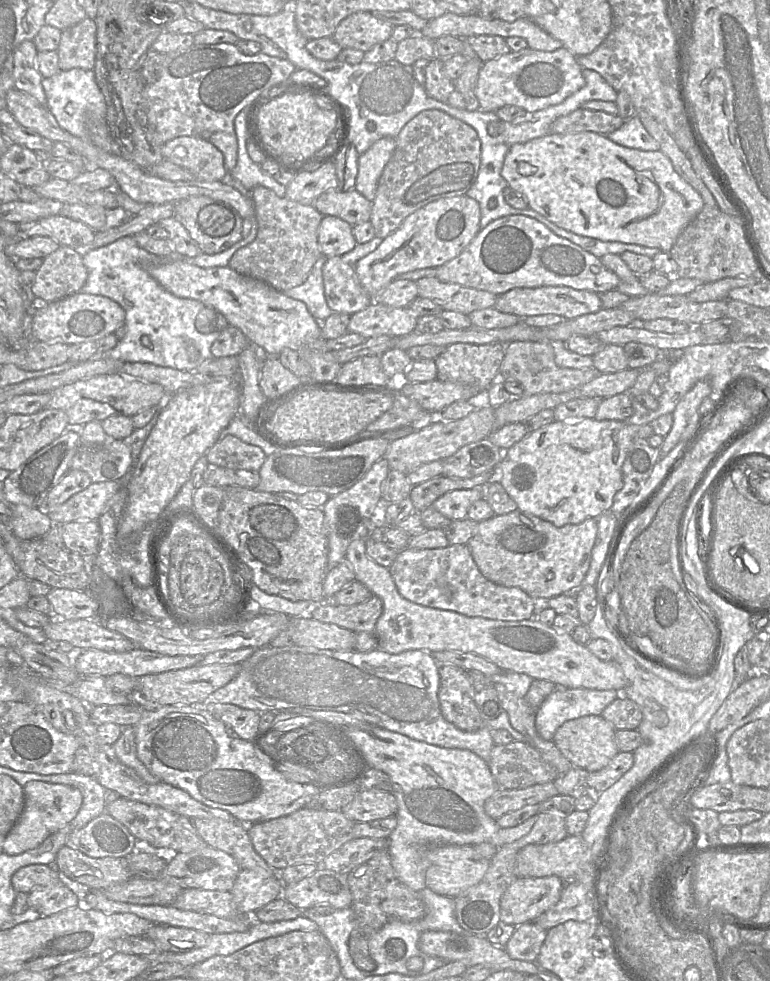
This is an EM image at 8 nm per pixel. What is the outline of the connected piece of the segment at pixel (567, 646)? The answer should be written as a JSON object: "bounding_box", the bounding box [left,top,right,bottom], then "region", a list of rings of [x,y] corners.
{"bounding_box":[345,539,627,692],"region":[[[356,539],[349,544],[345,560],[352,566],[355,580],[365,585],[383,602],[383,612],[378,618],[374,630],[377,648],[382,651],[390,654],[399,654],[408,650],[423,650],[430,653],[439,651],[471,652],[495,663],[502,671],[524,673],[533,679],[551,681],[558,687],[614,689],[621,692],[627,685],[627,678],[616,661],[599,659],[590,652],[587,646],[575,642],[571,634],[559,633],[554,627],[542,623],[536,617],[521,621],[468,617],[455,611],[426,607],[405,599],[399,593],[389,568],[379,565],[368,557],[365,539]]]}

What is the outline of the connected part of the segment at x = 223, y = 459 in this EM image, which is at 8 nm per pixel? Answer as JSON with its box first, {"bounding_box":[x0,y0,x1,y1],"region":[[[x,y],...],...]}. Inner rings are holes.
{"bounding_box":[205,434,267,472],"region":[[[226,434],[206,452],[205,457],[209,463],[220,467],[258,472],[267,456],[258,446]]]}

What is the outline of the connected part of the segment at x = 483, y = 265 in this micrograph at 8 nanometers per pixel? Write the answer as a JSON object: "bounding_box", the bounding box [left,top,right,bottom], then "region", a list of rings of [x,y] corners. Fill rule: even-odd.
{"bounding_box":[436,215,620,296],"region":[[[524,215],[504,216],[490,222],[458,256],[436,268],[436,277],[497,296],[514,288],[541,286],[568,286],[602,294],[616,289],[620,282],[598,257]]]}

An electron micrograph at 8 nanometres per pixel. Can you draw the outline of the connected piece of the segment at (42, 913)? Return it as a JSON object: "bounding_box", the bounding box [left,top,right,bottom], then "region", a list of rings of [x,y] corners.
{"bounding_box":[28,881,79,917],"region":[[[56,881],[29,892],[28,905],[35,917],[45,917],[79,906],[79,899],[61,881]]]}

